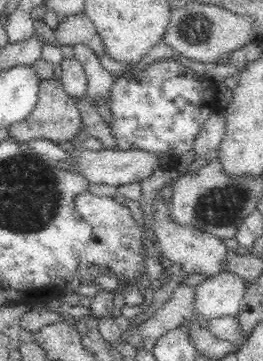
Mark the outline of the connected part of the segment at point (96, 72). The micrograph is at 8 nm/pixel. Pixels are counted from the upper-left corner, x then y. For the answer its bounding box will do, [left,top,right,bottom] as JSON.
[68,44,115,103]

